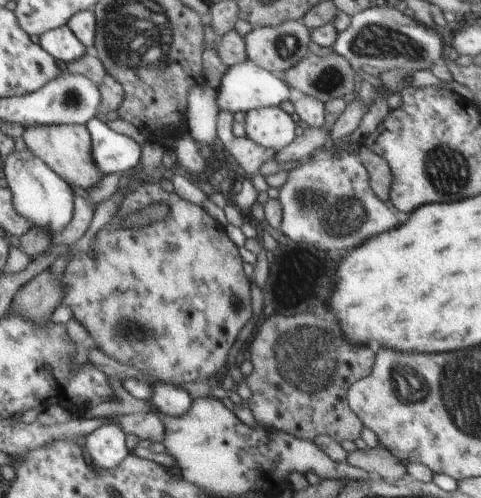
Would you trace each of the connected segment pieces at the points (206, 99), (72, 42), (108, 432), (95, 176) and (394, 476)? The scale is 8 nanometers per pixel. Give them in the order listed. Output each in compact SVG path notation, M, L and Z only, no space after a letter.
M194 85L186 100L186 131L196 141L212 144L218 139L216 121L218 118L217 92L208 85Z
M67 24L39 35L39 45L61 65L92 53L76 38Z
M104 423L86 435L84 452L94 465L111 469L129 454L129 439L118 423Z
M44 125L28 127L23 139L30 149L48 168L60 175L70 186L88 191L95 187L105 176L93 159L92 136L86 125Z
M382 446L355 449L347 453L346 462L374 476L393 482L406 476L406 464L402 464L389 450Z

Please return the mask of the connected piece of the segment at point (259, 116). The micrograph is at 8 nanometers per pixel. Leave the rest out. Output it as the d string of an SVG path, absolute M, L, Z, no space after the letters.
M279 106L249 110L243 126L246 137L264 148L276 151L294 140L294 129L297 127L292 117Z

